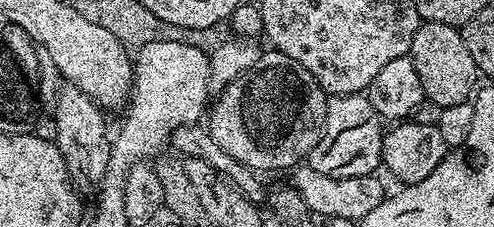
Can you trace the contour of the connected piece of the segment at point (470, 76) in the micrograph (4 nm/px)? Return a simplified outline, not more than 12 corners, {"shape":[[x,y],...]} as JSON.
{"shape":[[421,22],[410,58],[425,99],[467,103],[478,72],[461,28]]}

